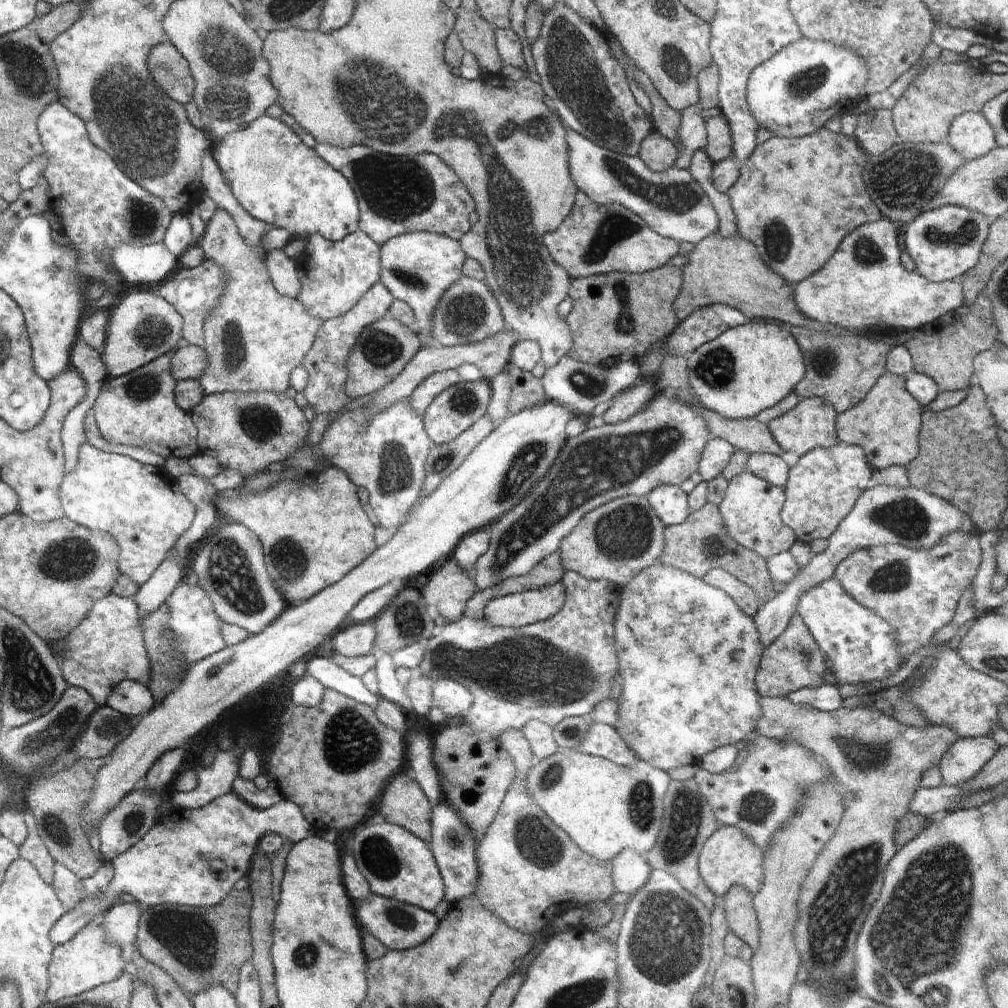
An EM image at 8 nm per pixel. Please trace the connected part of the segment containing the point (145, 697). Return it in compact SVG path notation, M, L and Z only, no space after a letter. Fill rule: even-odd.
M124 680L110 690L105 706L130 717L145 715L152 711L155 702L147 686L132 680Z

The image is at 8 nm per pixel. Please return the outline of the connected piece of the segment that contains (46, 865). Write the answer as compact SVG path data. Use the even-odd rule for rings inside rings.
M28 811L22 813L22 818L26 824L28 835L22 845L19 846L19 857L28 860L38 875L48 885L52 885L54 881L54 864L55 861L48 853L42 838L38 835L34 816Z

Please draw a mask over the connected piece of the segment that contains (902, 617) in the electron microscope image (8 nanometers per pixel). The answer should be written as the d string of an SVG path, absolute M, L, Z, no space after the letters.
M952 532L934 548L912 550L897 543L858 548L835 569L835 580L860 606L874 610L896 632L896 646L912 655L928 646L938 628L954 619L964 590L973 586L982 550L978 533Z

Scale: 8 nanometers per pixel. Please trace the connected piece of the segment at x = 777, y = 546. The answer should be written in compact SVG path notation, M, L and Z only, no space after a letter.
M751 471L728 481L719 512L728 533L738 544L756 552L764 559L787 552L797 542L794 532L782 523L781 511L786 501L785 492L778 486L755 476Z

